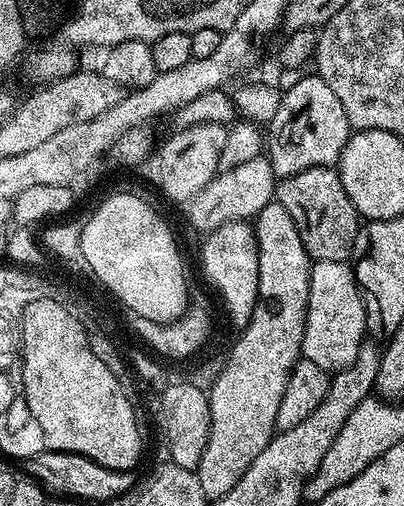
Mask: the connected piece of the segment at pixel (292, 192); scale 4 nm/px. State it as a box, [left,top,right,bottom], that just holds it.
[275,167,362,261]

